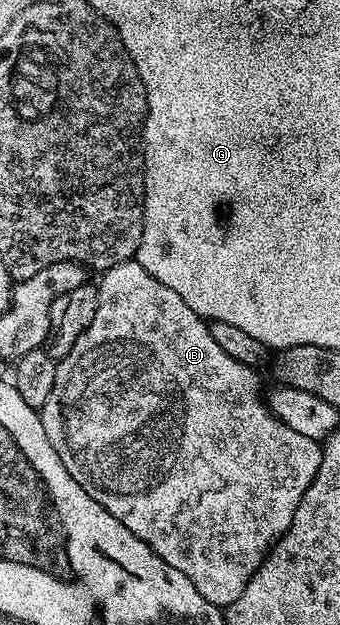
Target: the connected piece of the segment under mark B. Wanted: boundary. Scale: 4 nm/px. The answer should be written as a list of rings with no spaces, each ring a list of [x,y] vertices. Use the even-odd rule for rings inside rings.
[[[130,260],[123,264],[115,264],[110,270],[104,271],[100,278],[101,282],[99,281],[97,286],[99,308],[95,312],[95,320],[91,320],[91,324],[87,324],[83,336],[79,336],[79,340],[75,340],[75,348],[71,348],[69,355],[57,362],[55,388],[51,388],[51,396],[47,396],[47,404],[43,404],[39,411],[43,432],[47,432],[47,440],[51,440],[51,448],[55,448],[55,452],[59,452],[59,460],[63,460],[63,468],[67,468],[67,472],[71,472],[71,476],[75,476],[75,480],[81,485],[83,492],[87,492],[87,496],[91,496],[91,500],[103,504],[103,508],[107,508],[107,512],[111,512],[111,516],[115,516],[115,520],[119,520],[119,524],[123,524],[132,534],[139,536],[139,540],[148,544],[164,562],[171,564],[171,568],[179,568],[179,572],[183,572],[183,576],[187,576],[187,580],[191,580],[191,584],[195,584],[195,588],[199,592],[199,596],[203,596],[203,600],[224,608],[235,600],[239,600],[243,588],[247,588],[251,576],[260,568],[261,562],[269,553],[273,543],[289,530],[291,520],[295,516],[295,508],[299,504],[299,500],[303,500],[303,492],[307,492],[311,480],[315,480],[315,474],[319,472],[322,443],[311,440],[311,436],[302,436],[300,432],[295,432],[287,424],[283,424],[283,420],[275,417],[269,411],[266,399],[263,397],[263,390],[261,394],[261,378],[257,375],[258,371],[247,364],[239,364],[239,360],[227,356],[227,352],[223,352],[223,348],[219,348],[215,336],[211,336],[209,322],[200,318],[189,307],[187,300],[183,300],[183,296],[179,296],[179,292],[167,288],[167,284],[159,284],[159,280],[155,280],[155,276],[151,276],[151,272],[147,272],[147,268],[143,268],[135,260]]]

